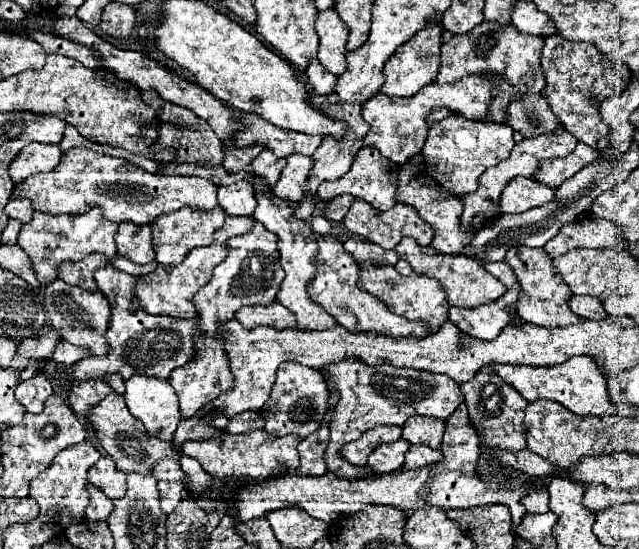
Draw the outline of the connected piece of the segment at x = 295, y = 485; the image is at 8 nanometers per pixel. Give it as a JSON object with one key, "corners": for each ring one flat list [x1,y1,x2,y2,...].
{"corners":[[464,402,446,420,441,449,444,460,432,466,420,468,420,470,408,470,408,472,396,470,390,474,364,478,364,480,342,480,330,472,318,478,286,474,282,478,266,480,262,484,242,486,238,490,230,490,218,482,212,484,212,476,208,476,208,472,204,472,196,460,186,458,184,454,180,458,180,466,188,474,194,494,206,494,208,500,216,500,216,498,228,500,232,506,238,508,242,522,264,516,268,510,294,506,294,504,304,508,312,518,324,520,324,522,334,522,340,516,356,514,366,504,390,504,400,510,418,510,424,506,438,506,438,508,450,510,450,508,474,508,474,506,484,506,484,504,504,504,512,512,512,526,518,528,520,518,526,514,524,506,520,504,520,498,526,494,526,490,522,488,518,480,506,480,500,474,494,480,486,480,474,474,476,460,480,454,480,440,476,436,476,430,470,426,468,410]]}

